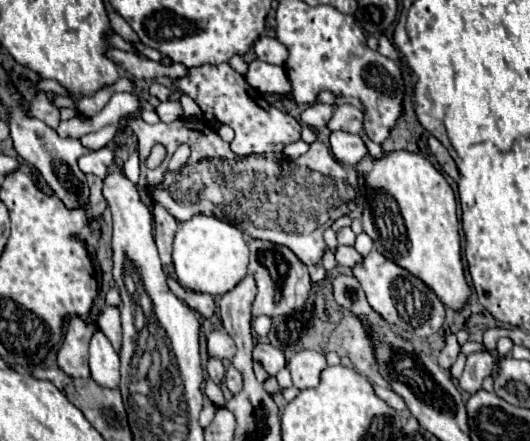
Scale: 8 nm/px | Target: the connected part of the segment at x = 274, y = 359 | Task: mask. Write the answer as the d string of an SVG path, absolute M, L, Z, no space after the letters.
M256 344L254 346L254 360L258 360L270 376L276 376L282 368L286 368L284 354L280 350L272 348L270 344Z

